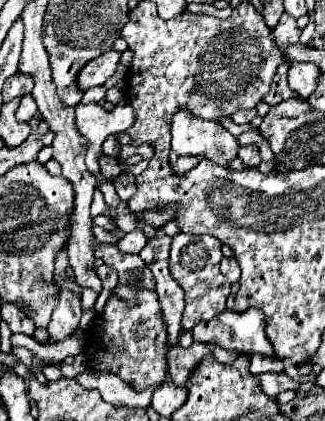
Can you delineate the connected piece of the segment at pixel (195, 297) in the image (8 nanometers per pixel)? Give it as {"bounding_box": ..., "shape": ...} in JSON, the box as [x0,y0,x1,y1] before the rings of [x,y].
{"bounding_box":[170,232,230,330],"shape":[[[180,232],[172,238],[170,272],[186,294],[186,310],[182,316],[184,330],[192,330],[200,320],[210,320],[226,308],[226,298],[230,294],[230,282],[220,274],[220,260],[222,260],[220,246],[222,242],[206,234],[190,236],[190,234]]]}

